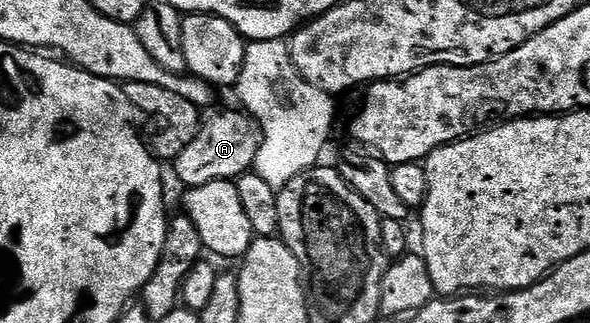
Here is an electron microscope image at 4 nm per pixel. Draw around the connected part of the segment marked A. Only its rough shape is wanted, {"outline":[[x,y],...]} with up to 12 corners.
{"outline":[[244,111],[202,123],[172,161],[186,189],[253,168],[258,129]]}

